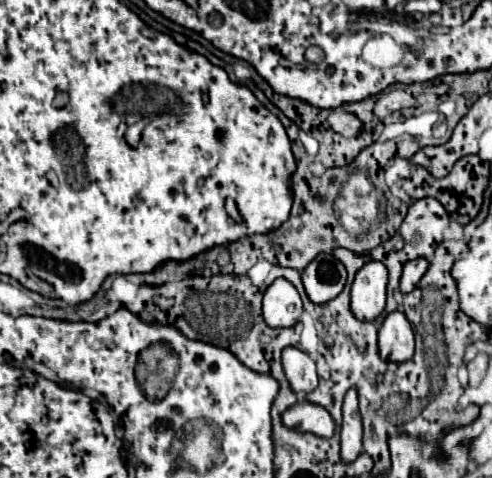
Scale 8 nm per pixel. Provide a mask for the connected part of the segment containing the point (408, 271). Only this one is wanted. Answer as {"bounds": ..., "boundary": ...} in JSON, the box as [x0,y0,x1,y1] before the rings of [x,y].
{"bounds":[400,259,428,293],"boundary":[[[414,259],[414,261],[408,261],[404,265],[404,271],[402,271],[402,279],[400,279],[400,291],[402,293],[410,293],[416,283],[420,281],[420,277],[426,273],[428,269],[428,261],[426,259]]]}

